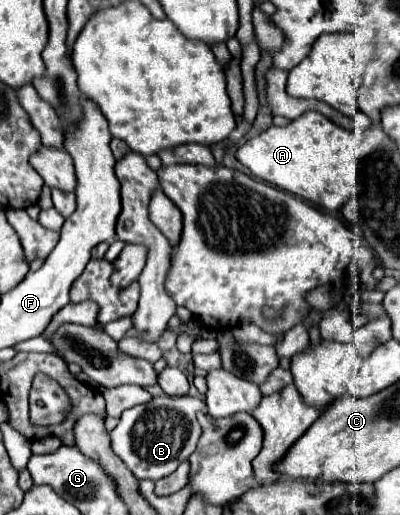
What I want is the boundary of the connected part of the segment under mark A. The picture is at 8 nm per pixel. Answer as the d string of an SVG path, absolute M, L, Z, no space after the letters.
M306 112L300 118L292 120L288 126L270 126L268 130L256 134L236 150L236 160L244 164L252 176L270 182L286 192L292 192L300 198L306 198L329 212L339 211L350 198L358 194L358 160L356 160L356 138L350 130L336 126L320 112Z

